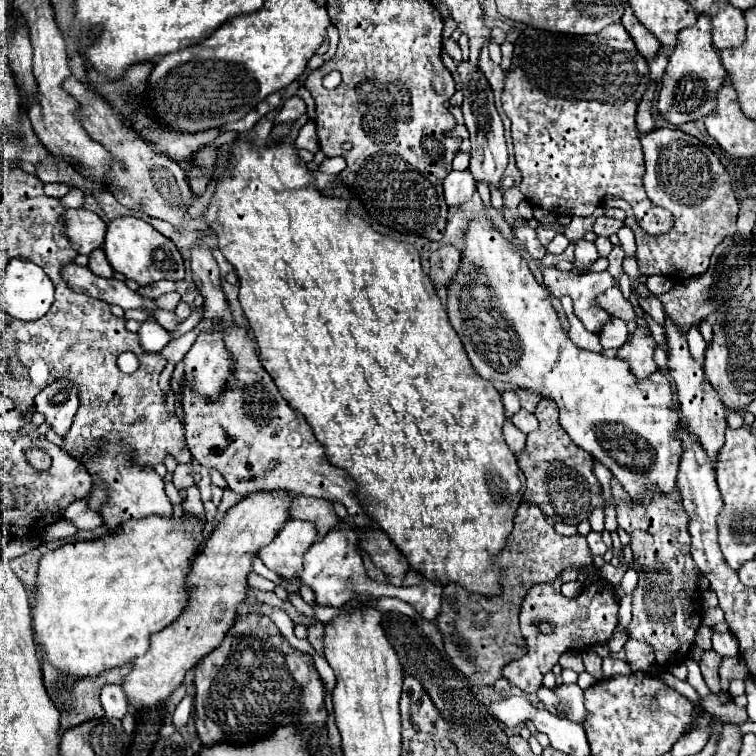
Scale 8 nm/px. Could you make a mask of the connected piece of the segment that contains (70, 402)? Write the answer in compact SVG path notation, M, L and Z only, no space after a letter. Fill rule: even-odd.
M67 379L53 381L41 393L37 393L35 407L45 415L45 421L51 423L57 435L65 435L79 407L79 389L75 385L71 387Z

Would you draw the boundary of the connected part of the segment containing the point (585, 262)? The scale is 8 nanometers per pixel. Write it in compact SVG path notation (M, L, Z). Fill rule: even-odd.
M579 239L575 243L575 261L573 261L573 265L579 273L585 273L597 259L599 259L599 253L597 253L595 243L591 243L587 239Z

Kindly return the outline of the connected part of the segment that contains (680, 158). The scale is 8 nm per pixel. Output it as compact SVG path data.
M653 129L641 133L645 153L645 191L649 199L669 209L675 217L675 227L667 235L647 235L633 215L631 205L621 197L605 195L603 207L619 207L627 213L625 225L635 233L639 269L645 277L649 275L671 275L673 281L681 283L689 277L697 277L707 271L713 249L727 237L735 235L739 203L731 189L731 177L725 171L717 155L703 145L699 139L683 133L681 129Z

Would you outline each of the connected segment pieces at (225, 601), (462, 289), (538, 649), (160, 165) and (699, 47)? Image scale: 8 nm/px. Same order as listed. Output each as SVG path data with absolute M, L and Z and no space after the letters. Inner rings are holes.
M257 491L225 513L201 553L195 557L187 577L187 583L191 585L187 611L183 611L175 623L151 635L151 647L143 657L135 659L135 667L123 683L129 703L137 709L165 703L165 699L183 683L185 673L219 647L237 619L237 605L247 595L247 575L253 569L253 559L257 551L271 543L283 529L283 523L289 519L291 501L293 495L289 491Z
M477 213L469 219L459 271L447 285L447 315L479 377L513 383L515 387L529 389L535 395L557 403L559 423L573 443L609 467L613 477L619 479L633 499L639 499L641 495L651 497L655 491L675 491L683 447L681 441L673 437L679 413L673 403L671 381L661 371L655 371L647 379L635 379L623 359L579 349L563 331L549 291L535 281L523 253L503 237L485 213Z
M603 579L587 585L583 593L575 599L564 597L560 592L554 591L550 584L534 585L523 599L519 614L520 630L523 639L527 641L527 653L519 659L509 663L503 669L503 677L519 687L525 693L537 693L541 687L543 675L553 669L559 657L567 651L583 651L593 645L603 645L609 641L617 627L617 599L611 585ZM535 621L549 621L553 625L551 635L541 635L535 627ZM531 623L531 625L529 625Z
M71 77L63 81L63 91L79 99L81 105L79 119L83 119L87 135L91 135L91 139L95 139L97 143L103 143L103 147L111 151L111 157L115 157L115 163L111 163L111 175L107 179L107 189L113 193L113 197L129 209L143 211L149 217L157 217L179 227L189 209L191 199L191 187L187 187L187 175L181 169L181 165L163 155L157 155L147 147L147 143L141 143L139 137L133 135L119 121L119 117L111 111L111 107L103 99L99 99L95 91L87 91L87 85L79 83L79 79Z
M699 15L693 27L687 27L679 33L673 55L669 57L665 75L661 79L661 89L657 97L657 109L665 121L679 127L687 121L699 121L707 117L715 107L717 89L725 81L725 67L711 43L711 17Z

